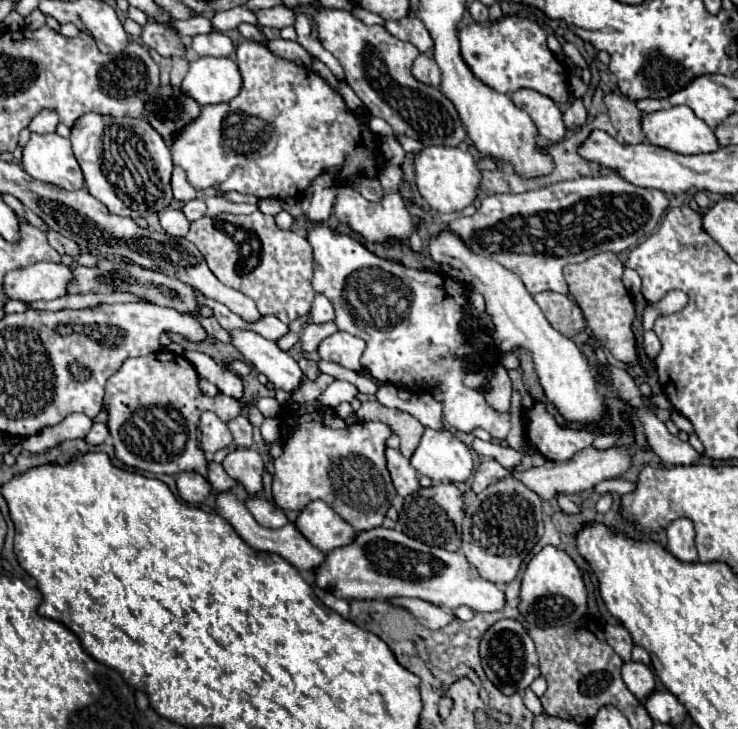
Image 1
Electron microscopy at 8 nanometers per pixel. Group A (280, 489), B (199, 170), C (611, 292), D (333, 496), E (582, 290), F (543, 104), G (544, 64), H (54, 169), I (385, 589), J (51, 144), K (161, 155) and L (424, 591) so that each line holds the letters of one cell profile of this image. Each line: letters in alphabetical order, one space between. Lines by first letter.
A D
B
C E
F
G
H J
I L
K

